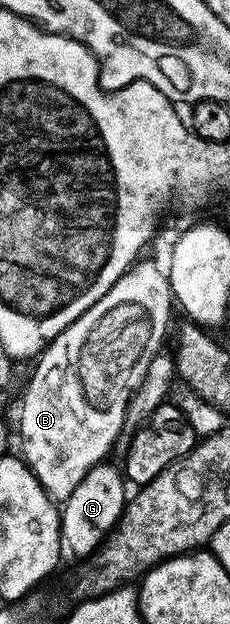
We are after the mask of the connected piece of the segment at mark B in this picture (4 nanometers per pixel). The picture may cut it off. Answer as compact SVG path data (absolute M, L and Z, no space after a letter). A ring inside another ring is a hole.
M137 261L78 321L58 333L35 360L32 380L20 403L19 454L53 501L68 499L91 467L98 467L109 458L112 442L119 437L120 430L125 430L128 403L138 385L142 385L150 361L161 354L172 307L174 311L172 287L165 268L161 264L159 267L156 263Z

